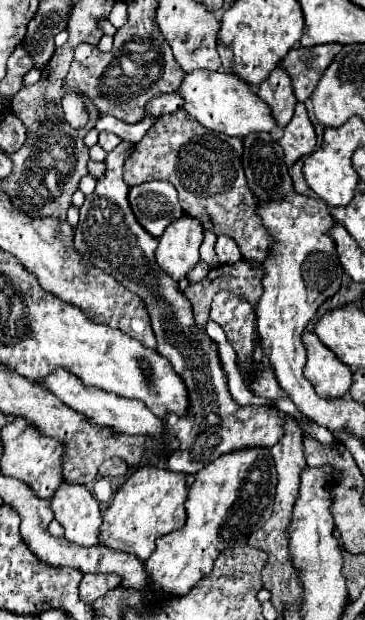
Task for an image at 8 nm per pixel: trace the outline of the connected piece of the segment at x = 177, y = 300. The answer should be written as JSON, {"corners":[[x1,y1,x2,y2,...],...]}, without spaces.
{"corners":[[121,142,113,152,107,154,107,172,99,182,107,180,111,184,111,194,107,198,105,188,97,184,95,192,85,196,85,204,93,204,93,210,89,210,89,206,85,208,85,204,81,206,79,224,75,228,75,250,95,268,115,276,119,284,143,298,157,338,157,352,171,362,191,394,191,408,187,416,171,414,165,420,167,436,179,440,179,448,165,456,167,470,195,476,221,454,237,452,241,448,271,448,275,440,283,436,283,428,279,428,283,412,275,412,263,406,241,408,231,400,227,390,227,376,223,372,217,348,211,344,207,334,201,334,195,328,191,306,179,290,179,284,175,284,155,264,153,252,157,248,157,240,149,236,139,222,135,222,135,216,127,204,129,186,123,182,123,162,131,152,133,144]]}

